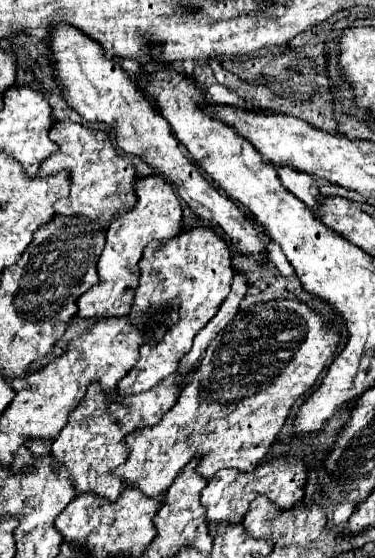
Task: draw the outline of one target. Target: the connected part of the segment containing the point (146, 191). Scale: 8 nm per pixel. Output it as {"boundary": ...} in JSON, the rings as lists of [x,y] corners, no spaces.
{"boundary":[[[146,177],[136,183],[138,201],[130,213],[118,215],[106,229],[106,245],[98,261],[98,277],[100,281],[88,289],[78,299],[76,319],[92,319],[92,317],[126,317],[130,313],[130,303],[134,297],[134,289],[138,285],[138,261],[142,259],[142,251],[148,243],[164,245],[174,235],[180,233],[182,221],[182,205],[164,179]]]}

